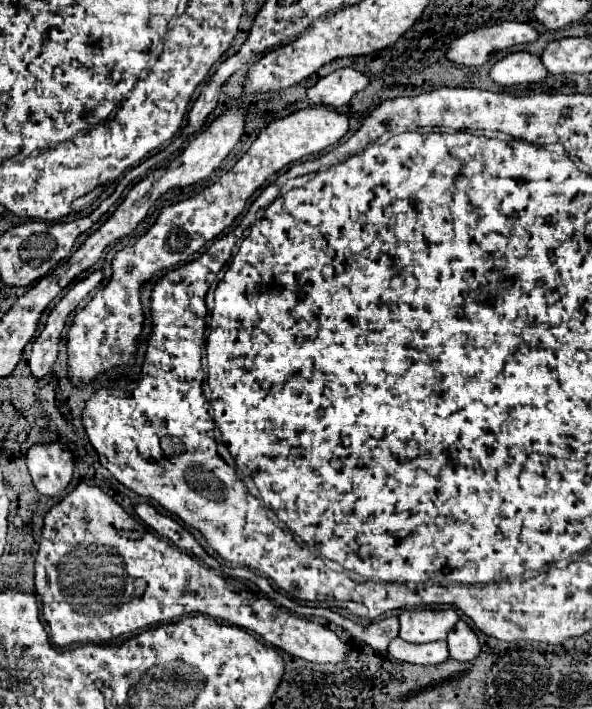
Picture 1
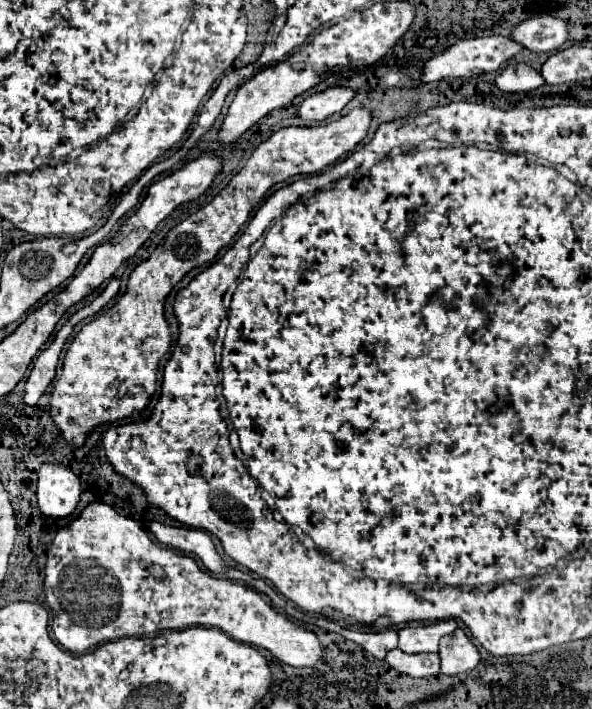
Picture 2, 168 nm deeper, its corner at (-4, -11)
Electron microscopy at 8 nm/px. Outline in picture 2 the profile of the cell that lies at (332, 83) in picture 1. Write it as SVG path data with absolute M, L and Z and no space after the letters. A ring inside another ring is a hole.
M332 87L314 93L298 105L298 115L306 121L324 121L324 117L340 113L354 99L354 95L356 93L350 87Z

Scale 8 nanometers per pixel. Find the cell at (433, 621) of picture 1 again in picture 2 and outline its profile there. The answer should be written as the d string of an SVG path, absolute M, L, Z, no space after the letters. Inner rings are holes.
M446 619L440 623L432 623L432 625L414 625L414 627L404 627L398 631L400 635L400 643L398 647L404 653L430 653L430 651L438 651L440 649L440 639L444 635L454 633L456 629L456 621L454 619Z

